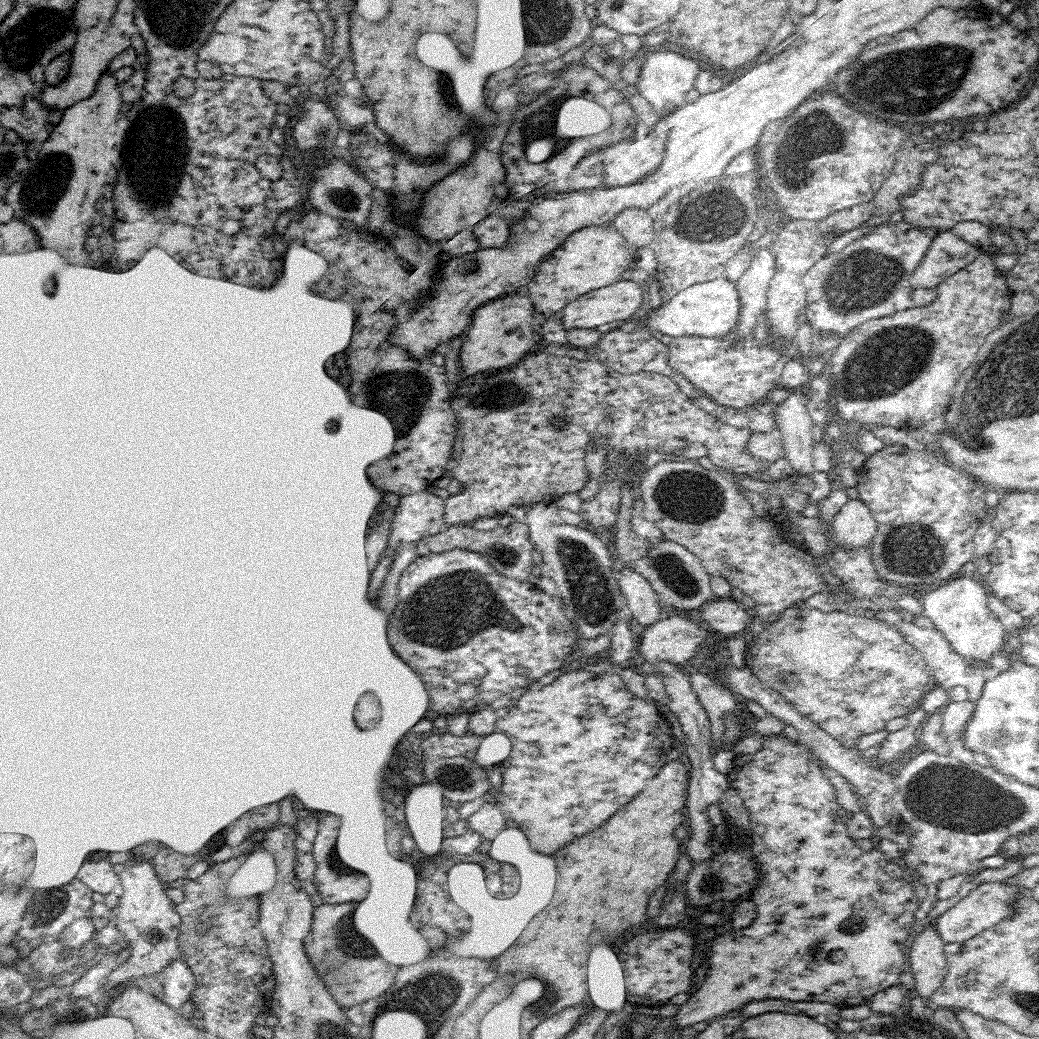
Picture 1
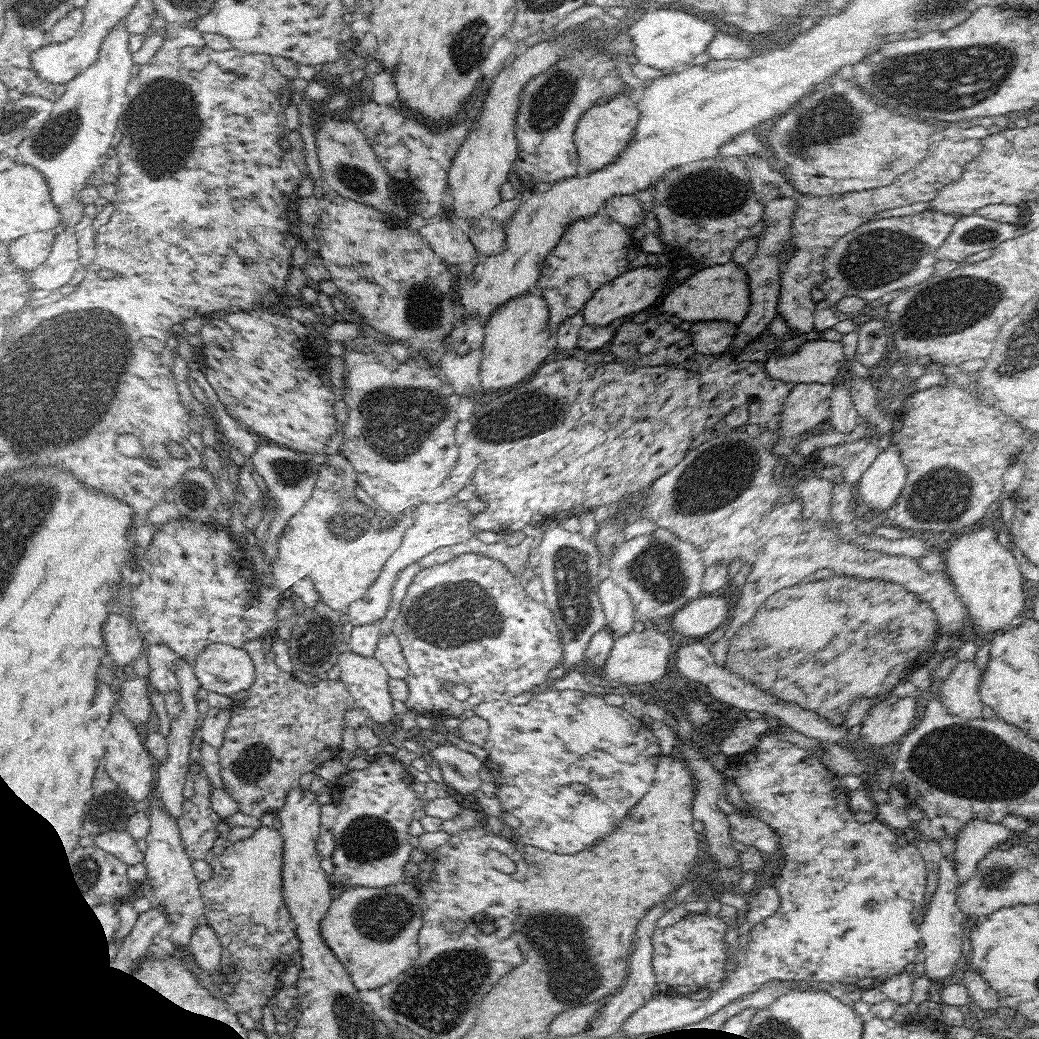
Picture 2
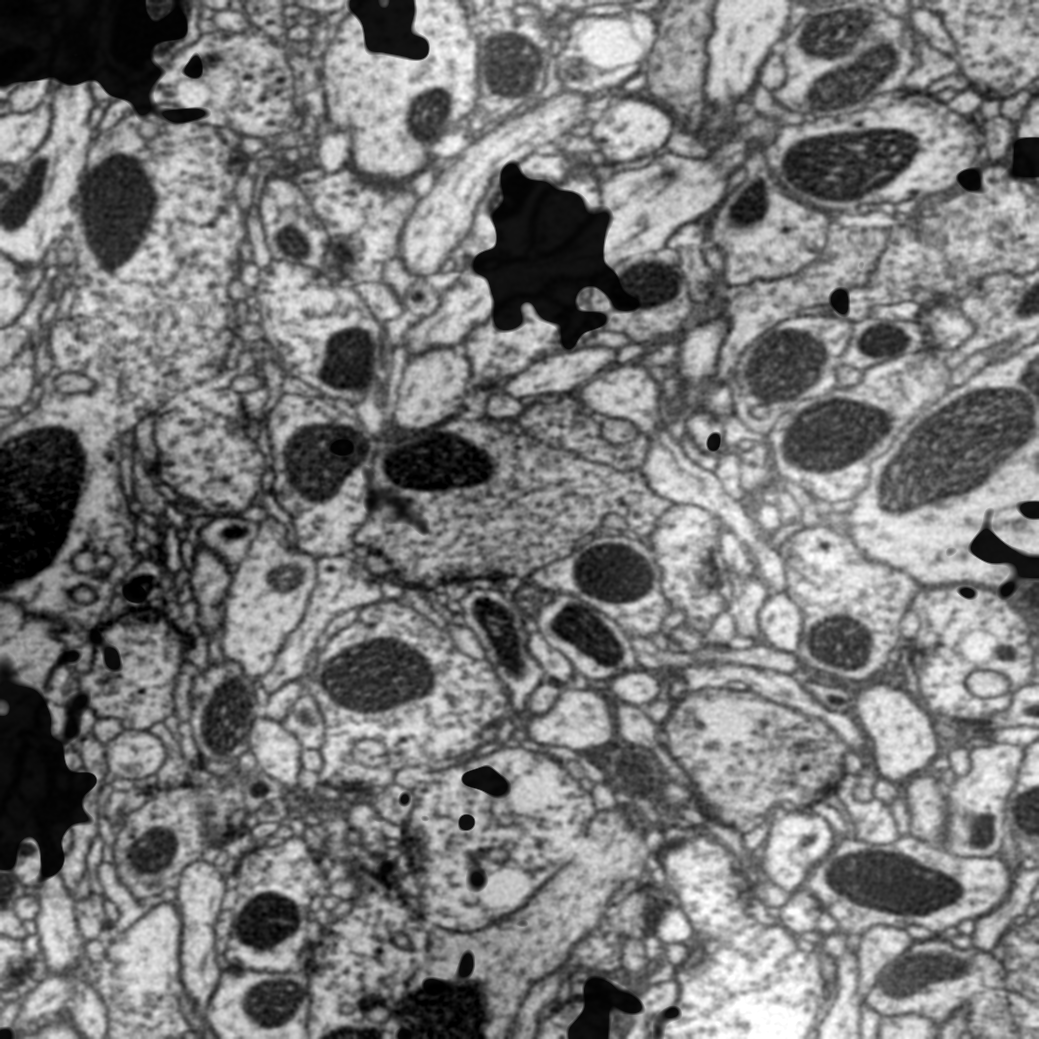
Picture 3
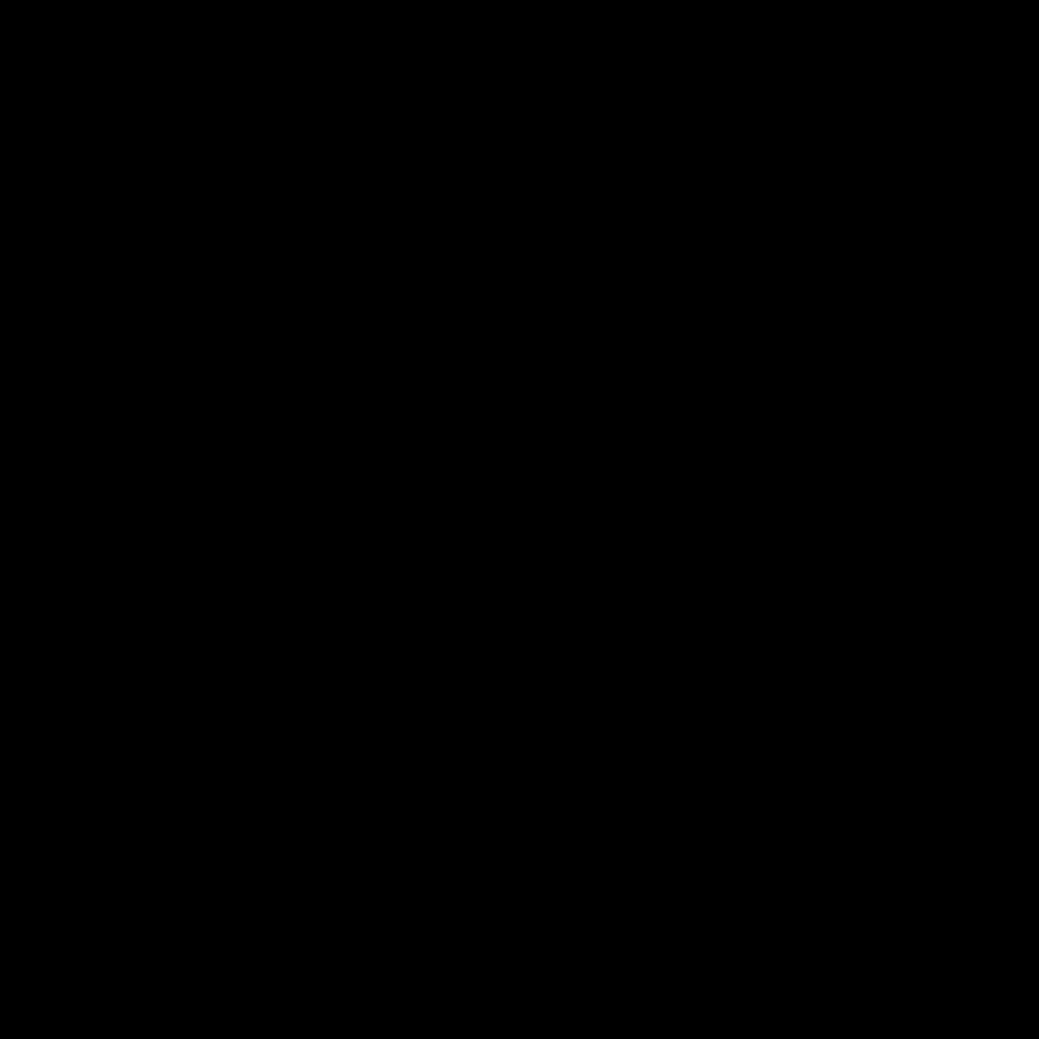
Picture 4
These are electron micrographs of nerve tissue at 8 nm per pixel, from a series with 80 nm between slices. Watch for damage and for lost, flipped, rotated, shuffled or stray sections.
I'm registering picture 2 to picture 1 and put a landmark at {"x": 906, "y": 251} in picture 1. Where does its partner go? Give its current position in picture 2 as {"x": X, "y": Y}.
{"x": 935, "y": 230}

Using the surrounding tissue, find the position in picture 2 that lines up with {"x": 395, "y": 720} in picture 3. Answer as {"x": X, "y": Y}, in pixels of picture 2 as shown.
{"x": 467, "y": 656}

